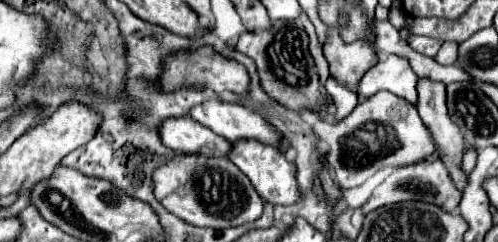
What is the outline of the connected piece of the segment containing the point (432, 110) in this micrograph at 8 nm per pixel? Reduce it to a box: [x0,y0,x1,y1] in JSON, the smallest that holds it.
[416,78,468,190]

